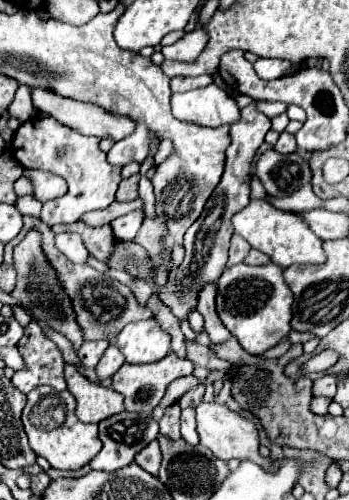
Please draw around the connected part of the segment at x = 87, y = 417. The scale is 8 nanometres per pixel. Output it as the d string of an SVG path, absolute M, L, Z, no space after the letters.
M65 367L67 389L77 399L77 417L83 423L99 423L123 411L123 395L83 379L75 367Z

